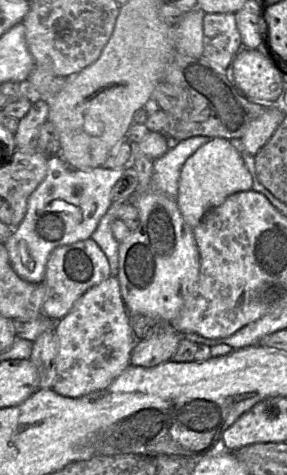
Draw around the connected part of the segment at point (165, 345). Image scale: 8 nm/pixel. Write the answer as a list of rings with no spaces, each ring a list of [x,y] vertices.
[[[160,332],[138,340],[131,354],[130,365],[150,368],[172,359],[181,338],[178,332]]]

